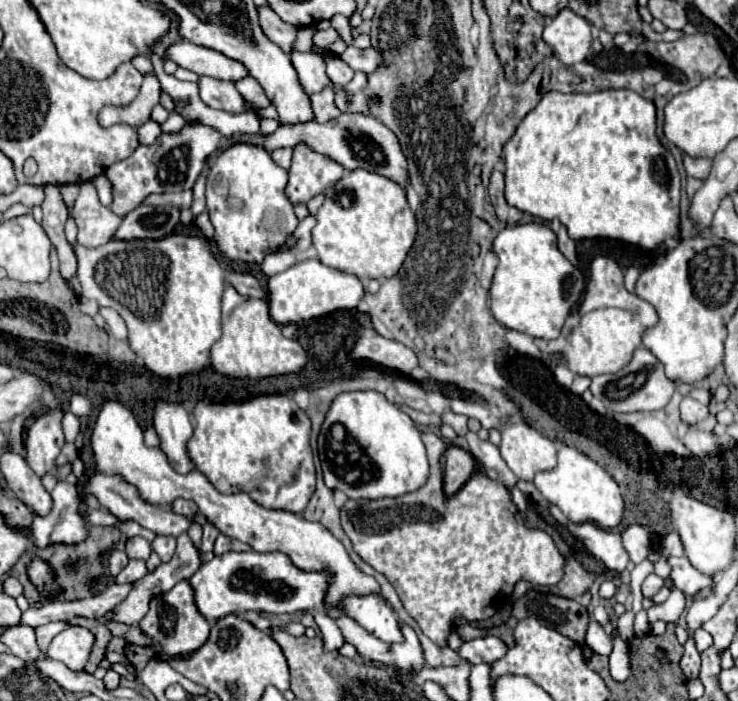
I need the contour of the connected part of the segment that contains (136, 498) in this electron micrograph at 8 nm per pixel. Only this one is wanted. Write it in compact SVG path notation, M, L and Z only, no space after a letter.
M96 473L92 477L88 477L84 489L88 493L92 493L100 505L104 505L110 513L114 513L118 519L122 521L136 521L138 525L154 531L156 535L174 535L178 537L180 533L184 533L192 521L198 521L198 523L204 523L204 517L194 517L194 519L186 519L182 515L176 515L174 511L164 511L162 507L156 507L156 505L150 505L148 501L144 501L138 493L138 489L134 485L130 485L128 481L124 481L122 475L106 475L106 473Z

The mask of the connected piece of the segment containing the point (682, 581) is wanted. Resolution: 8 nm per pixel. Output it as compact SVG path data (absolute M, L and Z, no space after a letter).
M670 557L668 559L672 573L670 579L674 581L674 585L688 597L692 597L692 593L700 591L706 585L712 585L712 579L704 573L700 573L698 569L692 567L692 563L688 561L688 557Z

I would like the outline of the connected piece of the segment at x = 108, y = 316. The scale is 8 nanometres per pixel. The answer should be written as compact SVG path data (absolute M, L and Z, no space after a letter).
M102 307L100 309L102 317L106 319L106 323L110 325L110 331L116 339L120 341L128 341L128 331L126 331L126 325L124 325L124 319L114 311L114 309L108 309L108 307Z

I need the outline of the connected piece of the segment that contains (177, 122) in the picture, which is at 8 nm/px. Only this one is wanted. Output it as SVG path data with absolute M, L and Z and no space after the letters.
M170 113L170 117L160 125L162 127L162 131L180 131L180 127L184 125L184 117L182 115L178 115L178 113Z

